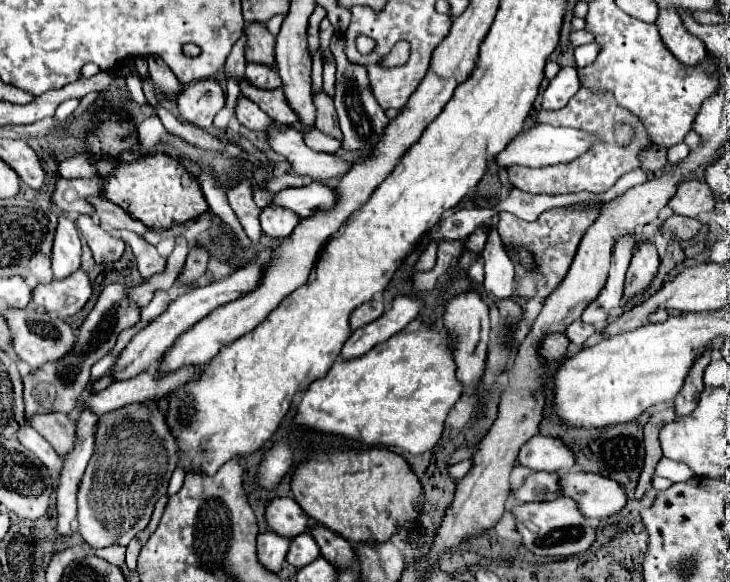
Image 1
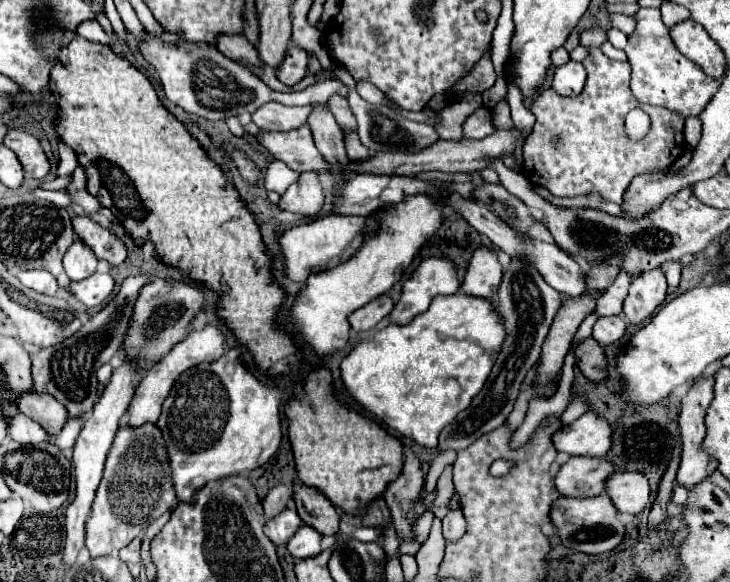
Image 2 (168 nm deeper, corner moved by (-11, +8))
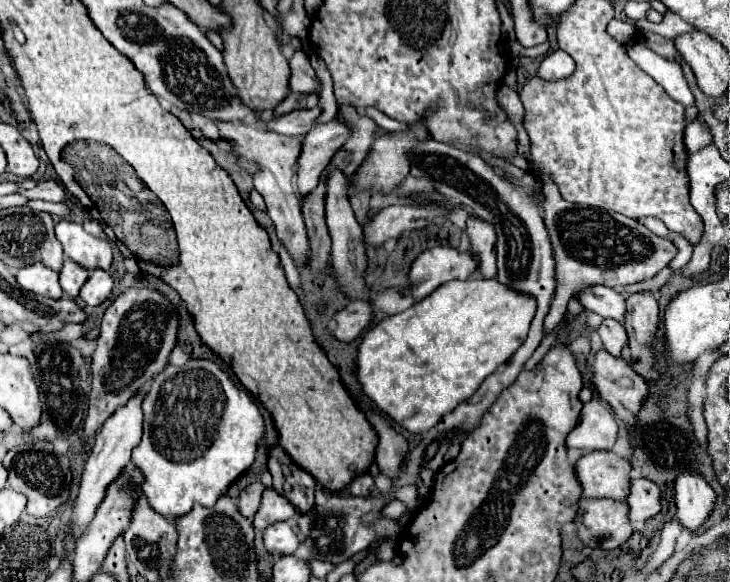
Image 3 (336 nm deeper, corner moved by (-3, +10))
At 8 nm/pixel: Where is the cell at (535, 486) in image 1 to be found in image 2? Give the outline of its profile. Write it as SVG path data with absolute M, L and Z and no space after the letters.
M573 456L553 478L555 490L561 496L589 498L603 492L603 482L613 472L611 462L591 456Z

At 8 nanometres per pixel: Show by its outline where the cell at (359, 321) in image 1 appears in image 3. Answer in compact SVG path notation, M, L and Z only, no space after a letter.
M353 300L335 314L337 326L333 330L333 336L339 342L353 342L369 324L369 320L371 320L371 304L363 300Z

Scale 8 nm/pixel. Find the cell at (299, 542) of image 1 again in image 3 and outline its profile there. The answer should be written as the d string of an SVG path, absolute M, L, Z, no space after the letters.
M279 522L263 530L263 544L273 558L279 558L285 554L293 554L299 546L299 538L287 522Z

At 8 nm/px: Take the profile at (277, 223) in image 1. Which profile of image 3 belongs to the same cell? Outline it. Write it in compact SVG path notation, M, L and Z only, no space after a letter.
M333 118L331 122L317 124L303 138L303 150L299 156L297 172L297 186L303 194L311 192L317 186L321 172L327 168L335 152L343 148L347 136L349 136L347 124L339 118Z

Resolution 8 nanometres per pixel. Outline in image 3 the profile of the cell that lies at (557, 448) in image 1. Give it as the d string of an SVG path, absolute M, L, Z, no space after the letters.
M593 398L581 410L581 422L567 436L567 446L581 450L611 450L617 440L619 424L611 414L611 406Z

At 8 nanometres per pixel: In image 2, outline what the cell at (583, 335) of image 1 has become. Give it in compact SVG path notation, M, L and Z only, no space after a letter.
M603 316L595 322L593 326L593 338L601 344L607 346L615 340L619 340L625 334L625 322L619 316Z

